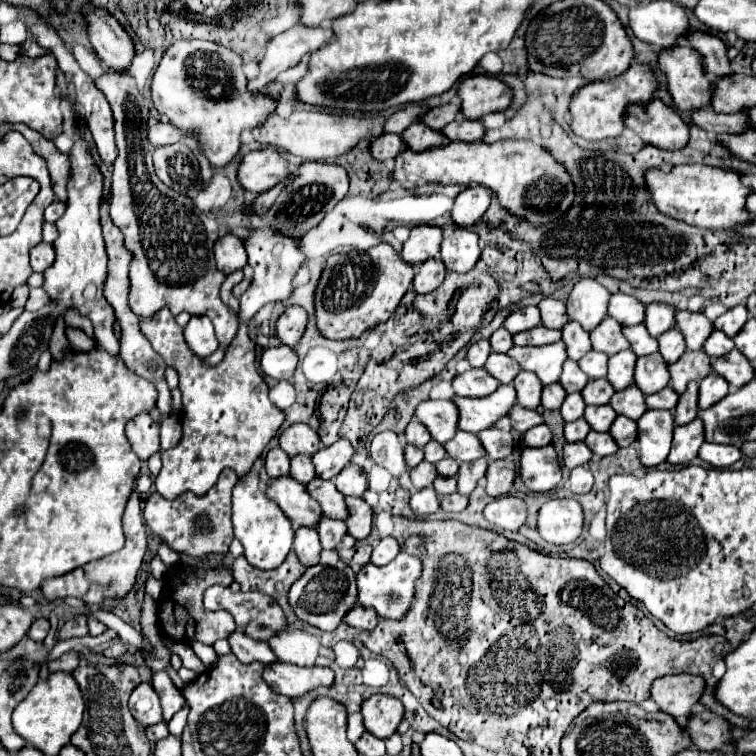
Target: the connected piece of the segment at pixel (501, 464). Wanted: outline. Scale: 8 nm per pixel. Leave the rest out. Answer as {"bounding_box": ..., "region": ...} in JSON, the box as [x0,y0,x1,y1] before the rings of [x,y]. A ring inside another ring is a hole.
{"bounding_box":[487,458,517,498],"region":[[[513,458],[491,462],[489,470],[487,470],[487,494],[493,498],[509,494],[513,488],[515,474],[517,472],[515,472]]]}

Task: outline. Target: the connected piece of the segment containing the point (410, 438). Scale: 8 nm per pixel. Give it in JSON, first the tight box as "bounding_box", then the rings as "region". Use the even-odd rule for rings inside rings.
{"bounding_box":[405,418,431,448],"region":[[[413,418],[405,430],[405,438],[407,438],[407,444],[415,444],[415,446],[423,448],[431,440],[431,434],[425,424],[421,424],[417,418]]]}

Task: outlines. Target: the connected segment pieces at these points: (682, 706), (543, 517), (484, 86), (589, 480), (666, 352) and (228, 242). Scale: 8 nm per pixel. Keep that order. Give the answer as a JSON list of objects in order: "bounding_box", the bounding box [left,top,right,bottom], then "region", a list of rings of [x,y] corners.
[{"bounding_box":[651,674,705,718],"region":[[[675,674],[655,680],[655,686],[651,688],[651,700],[655,700],[663,712],[675,718],[689,718],[703,692],[705,680],[701,676]]]},{"bounding_box":[539,498,583,544],"region":[[[575,498],[549,500],[539,510],[539,534],[549,544],[571,544],[581,536],[583,508]]]},{"bounding_box":[459,74,513,120],"region":[[[489,74],[465,78],[459,84],[459,96],[463,100],[461,112],[471,120],[477,120],[491,112],[503,112],[513,102],[513,90]]]},{"bounding_box":[569,466,593,494],"region":[[[581,466],[575,468],[569,476],[569,484],[571,484],[571,492],[573,494],[587,494],[593,488],[593,474],[589,468]]]},{"bounding_box":[657,328,687,364],"region":[[[677,328],[667,330],[667,332],[661,334],[657,340],[659,340],[659,352],[661,352],[663,358],[667,360],[667,364],[677,362],[677,360],[683,356],[685,348],[687,348],[687,346],[685,346],[685,338],[683,338],[683,334],[679,334]]]},{"bounding_box":[215,234,247,274],"region":[[[225,234],[215,244],[215,260],[219,270],[225,274],[233,274],[247,266],[247,252],[243,250],[243,242],[237,236]]]}]

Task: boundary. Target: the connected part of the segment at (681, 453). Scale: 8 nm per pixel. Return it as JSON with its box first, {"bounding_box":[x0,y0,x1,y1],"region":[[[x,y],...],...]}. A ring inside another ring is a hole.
{"bounding_box":[667,418,703,464],"region":[[[695,418],[693,422],[685,424],[685,426],[677,426],[675,428],[675,436],[673,436],[673,446],[671,446],[671,454],[667,458],[667,462],[671,464],[687,464],[693,458],[697,458],[699,448],[703,444],[703,422],[699,418]]]}

